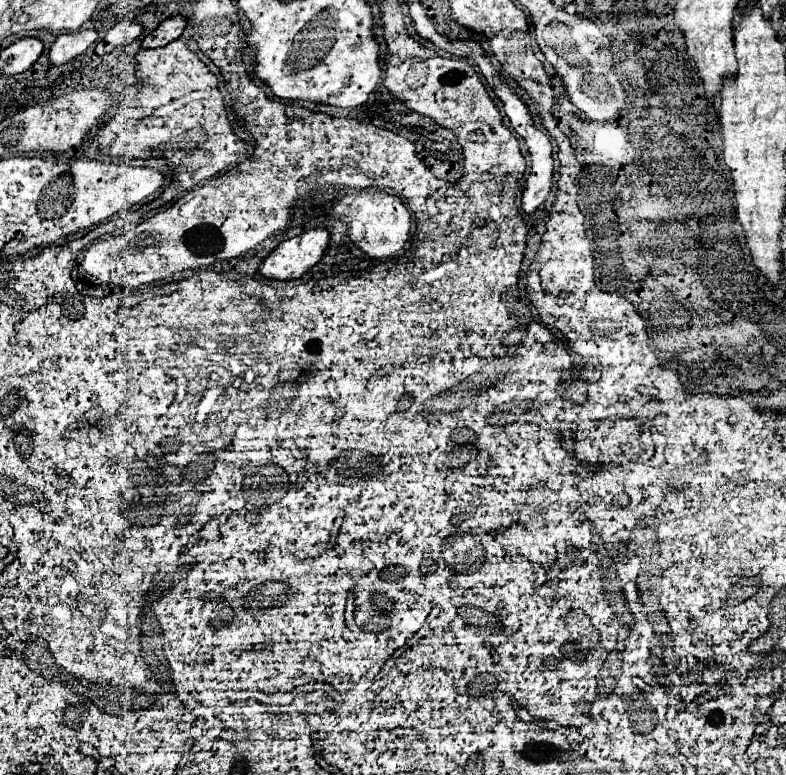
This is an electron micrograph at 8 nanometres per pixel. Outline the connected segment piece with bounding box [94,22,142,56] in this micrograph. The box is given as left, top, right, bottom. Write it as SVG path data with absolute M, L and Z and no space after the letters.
M120 22L120 24L116 24L102 40L98 40L98 44L96 44L96 48L94 48L94 54L98 54L98 56L108 54L108 52L112 52L112 50L118 48L118 46L130 44L130 42L136 40L140 34L142 34L142 26L140 26L140 24Z

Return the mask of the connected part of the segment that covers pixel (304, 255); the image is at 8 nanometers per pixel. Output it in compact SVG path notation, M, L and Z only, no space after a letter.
M308 230L300 236L284 240L262 260L258 272L268 280L302 278L320 260L328 248L328 240L328 230Z

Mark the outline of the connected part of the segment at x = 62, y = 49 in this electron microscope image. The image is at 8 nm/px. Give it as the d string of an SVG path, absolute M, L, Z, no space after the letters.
M78 30L78 32L60 34L48 52L50 64L60 66L60 64L66 64L68 60L72 60L74 56L84 54L88 50L88 46L92 46L96 42L96 38L98 38L98 32L94 32L94 30Z

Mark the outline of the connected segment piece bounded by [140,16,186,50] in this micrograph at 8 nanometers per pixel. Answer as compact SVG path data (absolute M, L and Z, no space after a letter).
M174 16L174 18L168 18L164 20L152 34L148 34L142 44L140 44L140 50L148 50L148 48L160 48L160 46L166 46L174 40L180 38L182 30L186 26L186 20L182 16Z

